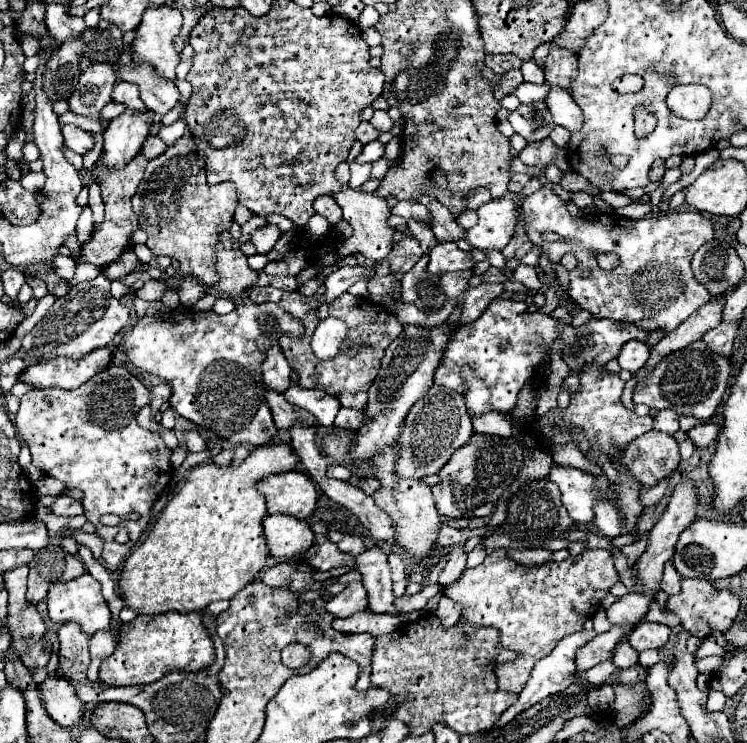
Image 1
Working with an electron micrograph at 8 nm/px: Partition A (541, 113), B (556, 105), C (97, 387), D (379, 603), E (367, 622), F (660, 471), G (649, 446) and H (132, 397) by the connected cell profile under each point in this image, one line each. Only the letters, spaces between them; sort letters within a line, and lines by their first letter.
A
B
C H
D
E
F G

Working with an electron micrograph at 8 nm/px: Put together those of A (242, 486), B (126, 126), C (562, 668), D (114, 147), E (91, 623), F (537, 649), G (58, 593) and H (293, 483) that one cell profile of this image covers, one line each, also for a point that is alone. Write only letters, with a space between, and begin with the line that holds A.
A
B D
C
E G
F
H

